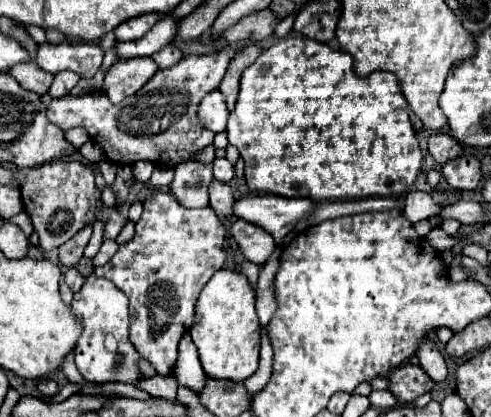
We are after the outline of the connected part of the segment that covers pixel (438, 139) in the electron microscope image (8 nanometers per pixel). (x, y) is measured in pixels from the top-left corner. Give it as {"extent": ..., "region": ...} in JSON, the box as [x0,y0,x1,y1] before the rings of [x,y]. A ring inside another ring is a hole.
{"extent":[429,133,465,165],"region":[[[435,133],[429,137],[429,153],[437,165],[445,165],[445,163],[461,157],[465,153],[465,147],[459,145],[457,139],[453,139],[447,133]]]}

